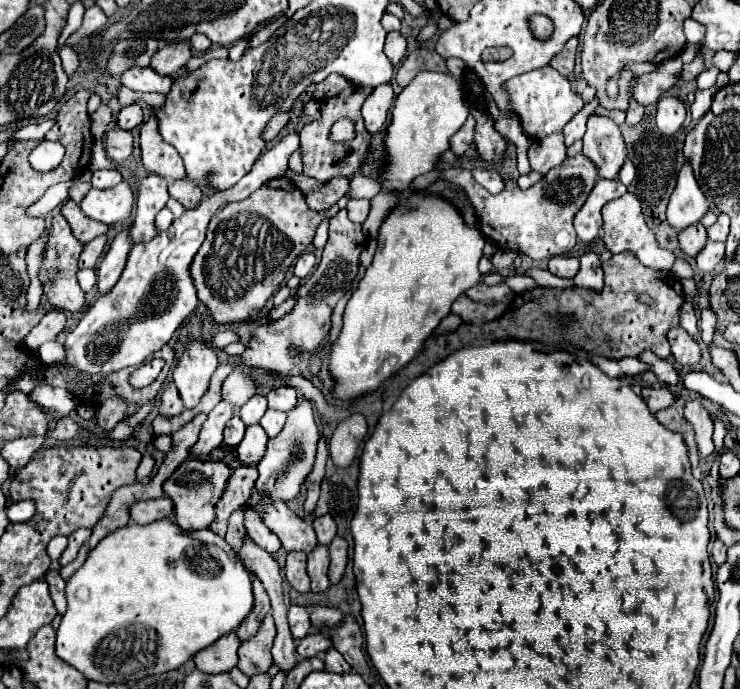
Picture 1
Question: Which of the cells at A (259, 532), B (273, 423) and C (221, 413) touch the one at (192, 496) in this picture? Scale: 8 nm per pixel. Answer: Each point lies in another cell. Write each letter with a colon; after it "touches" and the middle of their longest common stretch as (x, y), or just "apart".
A: apart
B: apart
C: touches (198, 458)

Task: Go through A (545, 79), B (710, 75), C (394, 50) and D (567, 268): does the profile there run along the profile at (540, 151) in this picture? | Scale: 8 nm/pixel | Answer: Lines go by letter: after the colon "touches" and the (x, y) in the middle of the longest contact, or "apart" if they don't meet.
A: touches (547, 135)
B: apart
C: apart
D: apart

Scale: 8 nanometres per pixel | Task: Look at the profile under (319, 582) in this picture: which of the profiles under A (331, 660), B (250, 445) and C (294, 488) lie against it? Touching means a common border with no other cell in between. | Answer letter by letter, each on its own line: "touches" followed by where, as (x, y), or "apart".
A: apart
B: apart
C: apart

